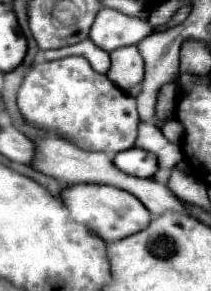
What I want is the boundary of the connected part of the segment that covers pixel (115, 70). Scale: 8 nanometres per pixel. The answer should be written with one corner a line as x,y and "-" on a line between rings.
135,45
111,51
111,67
107,71
107,79
111,79
111,83
127,93
143,81
143,59

